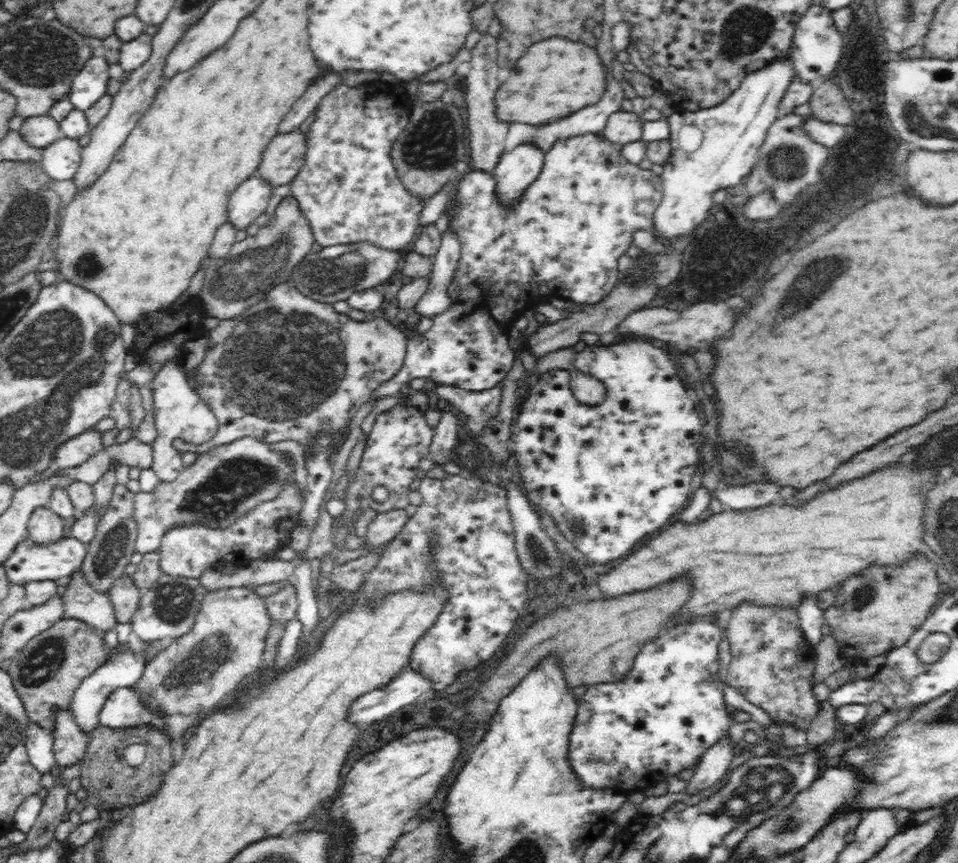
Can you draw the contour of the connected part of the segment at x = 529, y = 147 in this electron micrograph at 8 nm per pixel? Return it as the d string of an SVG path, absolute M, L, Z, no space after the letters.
M531 141L500 155L492 170L499 181L498 193L505 205L516 202L521 190L539 175L544 159L544 149Z

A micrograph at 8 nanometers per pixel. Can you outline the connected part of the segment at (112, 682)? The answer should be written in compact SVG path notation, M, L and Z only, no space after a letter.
M128 649L120 654L112 654L104 666L97 668L90 675L83 678L80 686L74 690L71 700L72 704L68 708L81 732L90 734L100 724L100 712L104 708L108 695L116 690L116 688L136 685L142 676L146 664L145 660L143 660L143 649L140 652Z

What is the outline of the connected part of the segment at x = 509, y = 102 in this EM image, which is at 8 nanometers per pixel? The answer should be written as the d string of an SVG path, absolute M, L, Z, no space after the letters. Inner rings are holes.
M550 35L529 46L511 69L511 74L496 92L496 113L508 124L520 122L541 126L551 119L560 120L598 102L606 90L606 74L608 68L595 45L564 35Z

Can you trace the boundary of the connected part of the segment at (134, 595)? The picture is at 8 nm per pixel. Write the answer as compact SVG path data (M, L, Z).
M124 574L114 582L114 586L107 593L116 611L116 620L131 622L133 614L140 606L142 589L136 586L132 576Z

